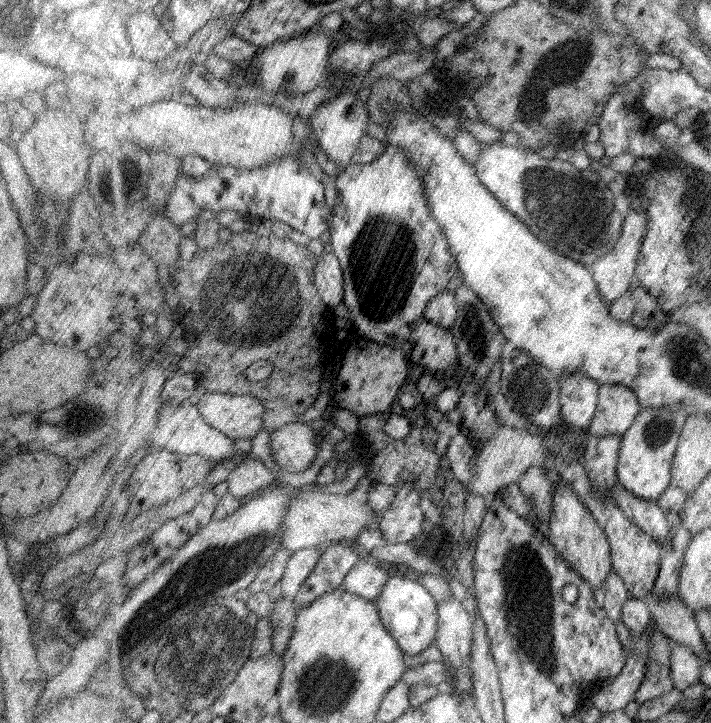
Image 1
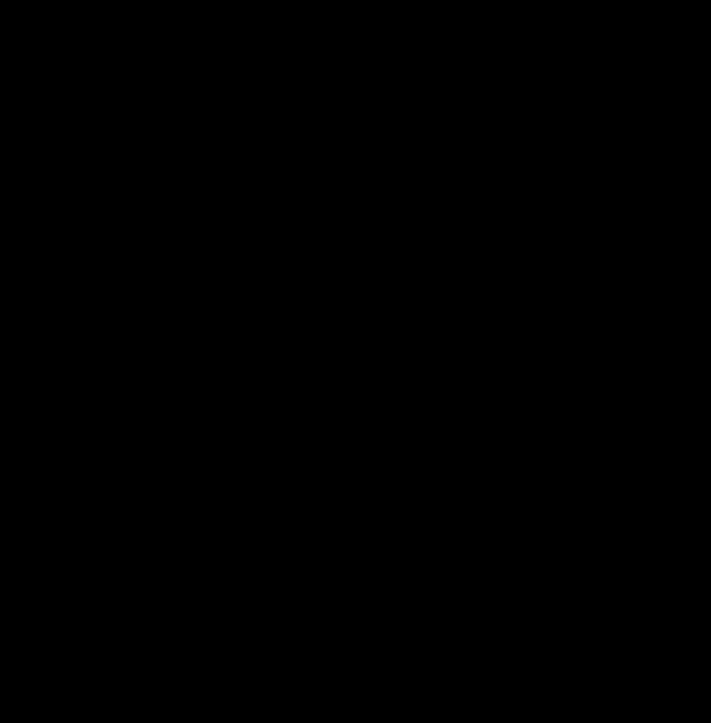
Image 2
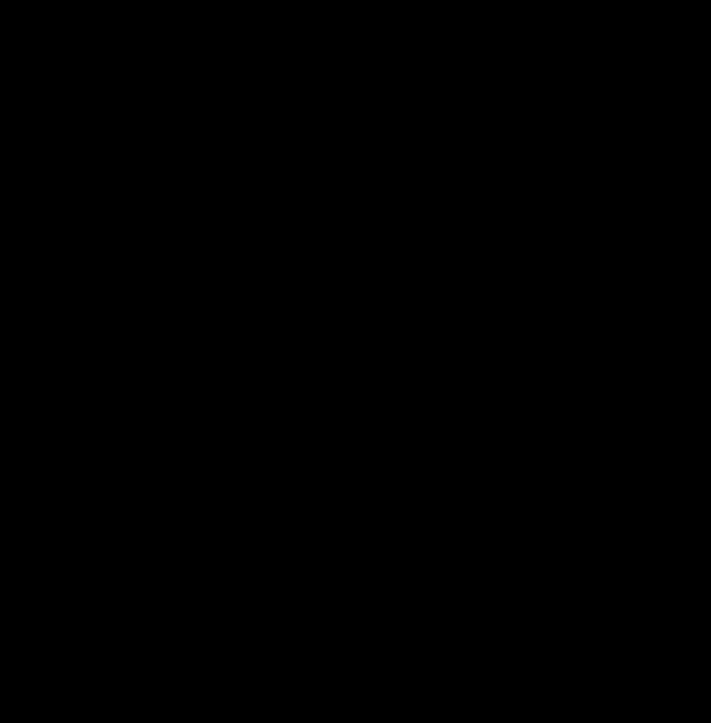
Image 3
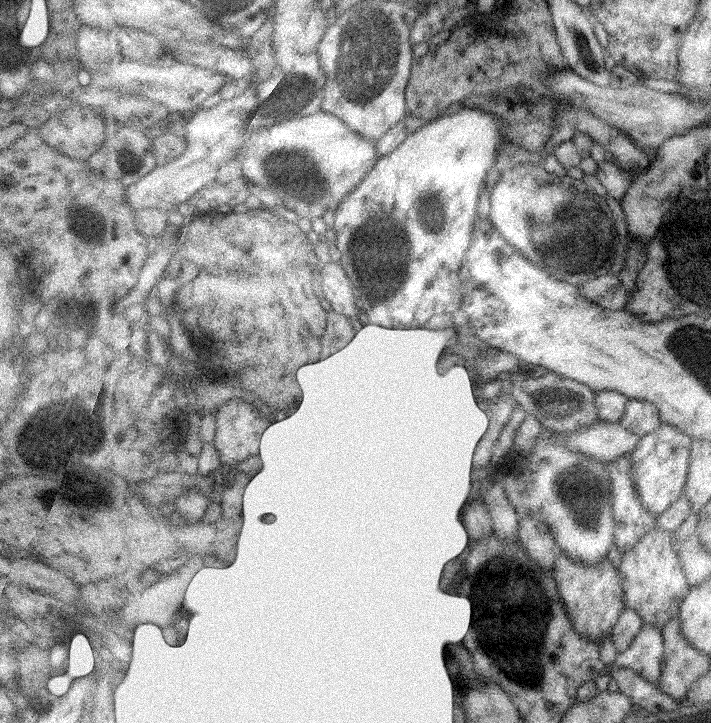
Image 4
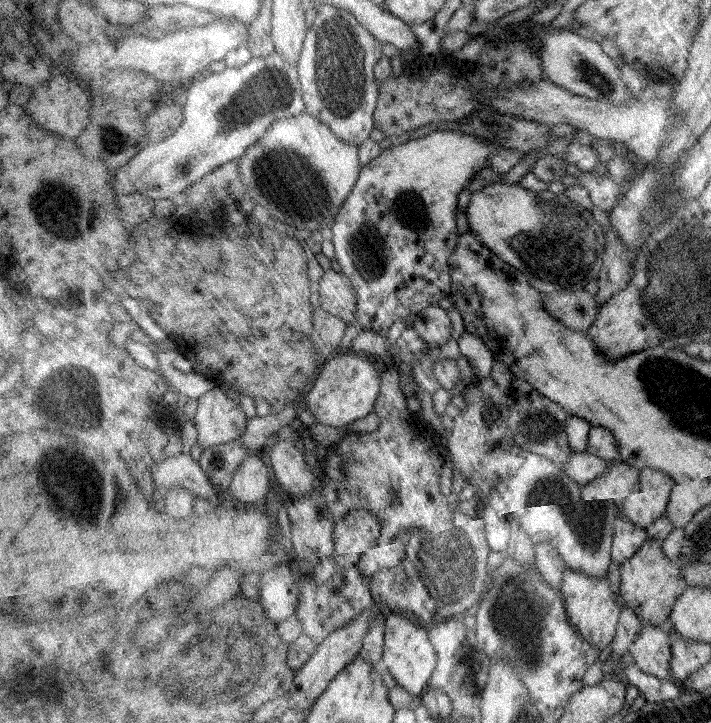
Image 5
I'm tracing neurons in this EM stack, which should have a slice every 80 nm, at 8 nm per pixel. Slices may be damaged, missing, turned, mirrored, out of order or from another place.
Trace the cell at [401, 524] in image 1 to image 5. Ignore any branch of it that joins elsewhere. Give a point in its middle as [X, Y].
[357, 539]

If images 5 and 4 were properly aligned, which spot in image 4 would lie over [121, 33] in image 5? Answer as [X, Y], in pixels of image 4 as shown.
[132, 64]

